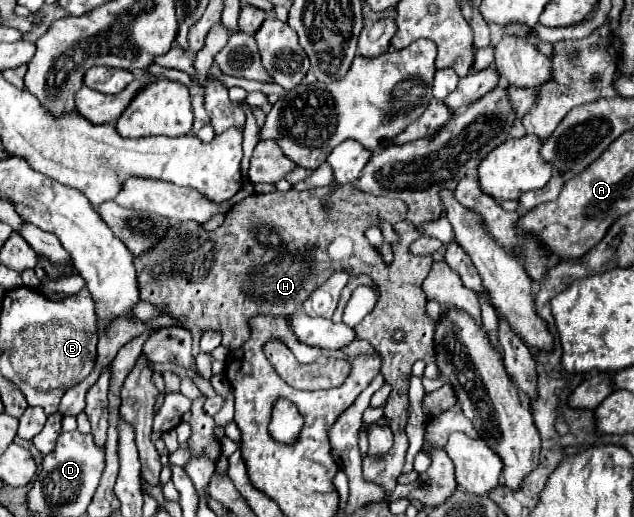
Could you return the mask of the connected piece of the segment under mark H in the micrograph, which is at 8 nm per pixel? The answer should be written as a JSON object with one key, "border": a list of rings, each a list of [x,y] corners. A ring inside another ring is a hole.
{"border":[[[329,185],[329,187],[309,189],[309,191],[295,191],[295,189],[291,189],[291,191],[287,191],[287,193],[281,193],[281,191],[270,194],[254,193],[251,197],[248,197],[239,203],[237,207],[231,207],[231,209],[227,211],[227,215],[225,215],[225,225],[217,227],[217,229],[211,231],[211,233],[203,231],[203,227],[201,227],[199,223],[179,223],[179,225],[173,225],[173,227],[169,229],[169,235],[165,235],[165,243],[161,243],[161,247],[155,247],[153,251],[149,251],[149,255],[141,255],[141,259],[135,259],[135,269],[137,269],[137,277],[139,277],[139,281],[141,281],[141,301],[149,301],[149,303],[153,303],[153,305],[167,305],[167,313],[171,313],[171,315],[179,315],[179,317],[185,317],[185,319],[187,319],[187,329],[189,329],[189,331],[193,333],[193,337],[195,337],[195,339],[193,339],[192,347],[193,357],[195,358],[201,351],[199,347],[199,337],[201,337],[201,333],[207,331],[207,329],[221,331],[221,333],[223,333],[223,347],[227,347],[229,351],[235,351],[235,349],[243,347],[243,345],[245,345],[245,339],[249,339],[249,335],[251,335],[251,331],[249,331],[249,329],[251,329],[251,327],[249,327],[249,319],[251,319],[251,317],[261,315],[261,313],[269,313],[269,315],[293,315],[297,309],[301,309],[303,301],[311,295],[311,289],[317,289],[323,281],[327,281],[327,275],[333,275],[335,271],[369,273],[371,279],[373,279],[373,281],[379,285],[379,289],[381,289],[381,299],[377,301],[375,311],[371,311],[371,313],[369,313],[369,315],[357,325],[357,339],[365,339],[365,341],[369,341],[369,343],[375,347],[375,351],[381,355],[381,361],[383,361],[381,373],[383,373],[385,381],[391,383],[391,387],[393,387],[393,391],[391,391],[387,403],[385,403],[385,417],[391,419],[389,427],[391,427],[391,431],[393,431],[393,435],[395,435],[395,445],[393,445],[393,451],[389,451],[389,455],[383,455],[381,459],[363,457],[363,479],[369,481],[369,483],[381,485],[383,489],[395,489],[395,485],[397,485],[397,477],[401,475],[401,469],[403,469],[403,463],[405,463],[405,451],[407,451],[407,447],[409,447],[409,445],[407,445],[407,435],[405,435],[403,431],[405,431],[405,423],[407,423],[407,407],[409,407],[409,401],[407,401],[407,389],[409,389],[411,365],[413,365],[417,359],[423,359],[423,361],[435,359],[435,347],[433,347],[435,323],[425,315],[425,295],[423,295],[423,291],[421,291],[421,283],[423,283],[425,273],[429,271],[433,259],[421,255],[421,265],[401,267],[401,269],[389,269],[389,267],[383,263],[383,259],[381,259],[381,255],[377,253],[377,249],[371,249],[369,241],[365,239],[365,229],[371,227],[371,225],[377,225],[377,219],[385,219],[385,221],[389,221],[389,223],[393,223],[393,225],[399,223],[399,221],[403,221],[403,217],[405,217],[405,203],[399,203],[397,199],[393,201],[393,199],[385,199],[385,197],[375,197],[374,195],[365,194],[367,193],[357,191],[357,189],[351,187],[351,185],[341,185],[341,187]],[[397,329],[403,329],[403,331],[405,331],[405,339],[403,339],[401,343],[395,343],[395,341],[391,339],[393,331],[397,331]]]}

